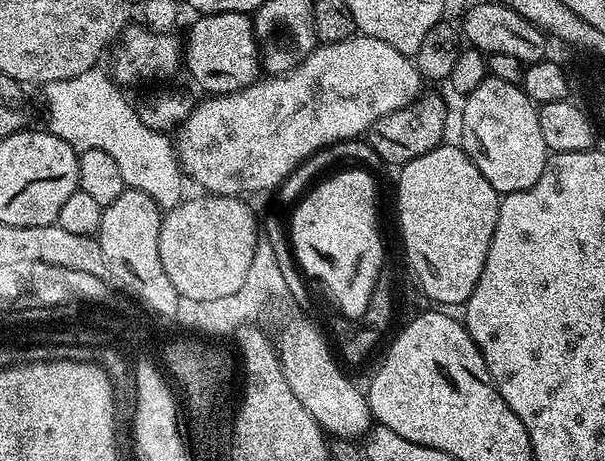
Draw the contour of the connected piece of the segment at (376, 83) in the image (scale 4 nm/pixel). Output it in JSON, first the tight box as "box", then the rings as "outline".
{"box":[176,33,424,196],"outline":[[[355,33],[353,36],[340,40],[339,42],[328,42],[319,44],[314,47],[303,62],[296,68],[292,68],[292,72],[287,74],[279,74],[277,76],[266,76],[261,80],[253,82],[248,88],[244,88],[240,92],[232,92],[231,94],[216,94],[213,96],[203,97],[202,100],[195,105],[187,119],[184,120],[180,127],[176,130],[176,155],[178,157],[178,165],[182,168],[182,173],[187,179],[190,178],[198,186],[203,186],[206,194],[224,194],[233,196],[248,196],[246,194],[258,194],[261,190],[277,191],[278,187],[286,177],[296,169],[297,166],[303,165],[308,156],[312,156],[317,150],[323,150],[326,146],[332,145],[333,142],[343,142],[346,138],[358,138],[365,135],[369,131],[372,124],[376,124],[376,120],[380,120],[384,116],[388,116],[392,112],[396,112],[405,106],[411,106],[415,100],[420,97],[424,90],[424,79],[418,74],[417,68],[413,61],[407,55],[401,54],[386,44],[384,40],[373,39],[372,36]]]}

